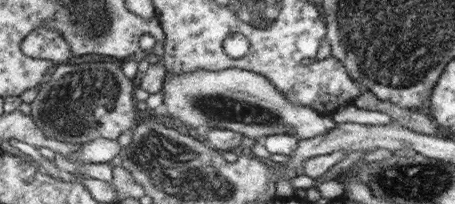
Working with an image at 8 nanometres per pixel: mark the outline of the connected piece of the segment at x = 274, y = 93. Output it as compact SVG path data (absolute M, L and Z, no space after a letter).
M242 69L183 74L164 71L160 90L169 114L167 119L181 122L192 131L231 130L255 140L271 134L291 134L301 140L327 134L335 126L329 115L289 102L264 76Z

